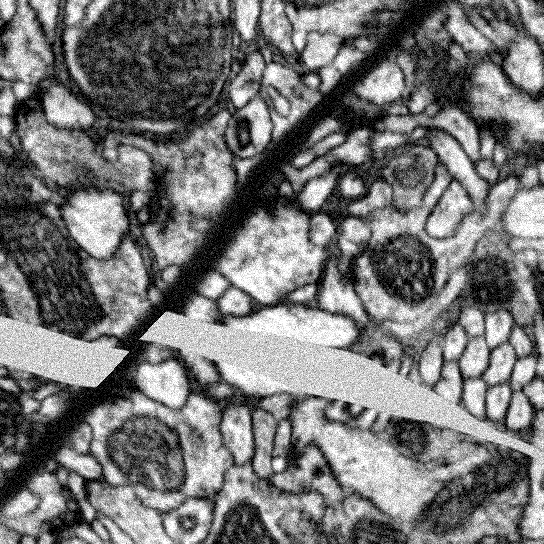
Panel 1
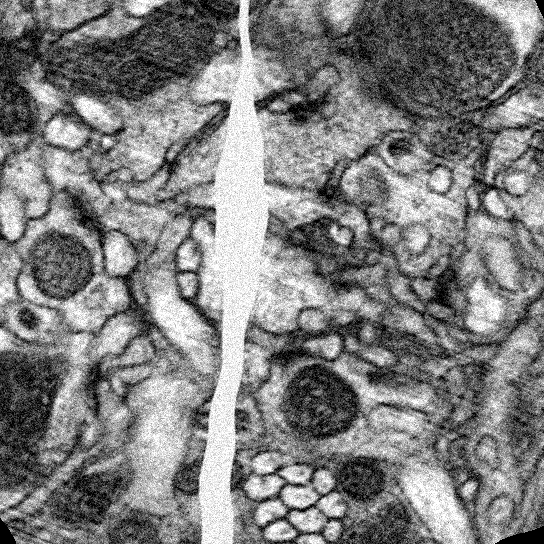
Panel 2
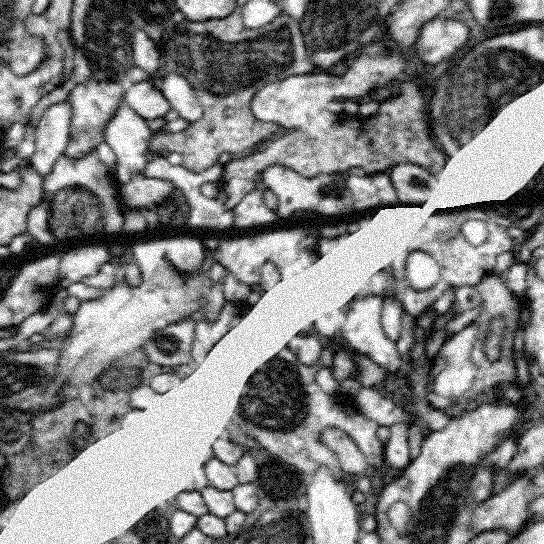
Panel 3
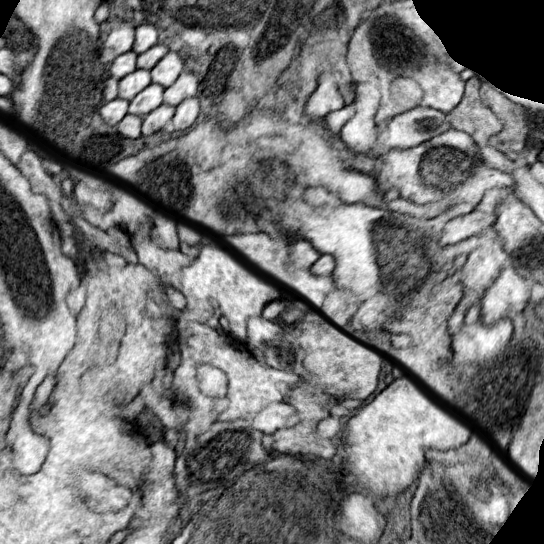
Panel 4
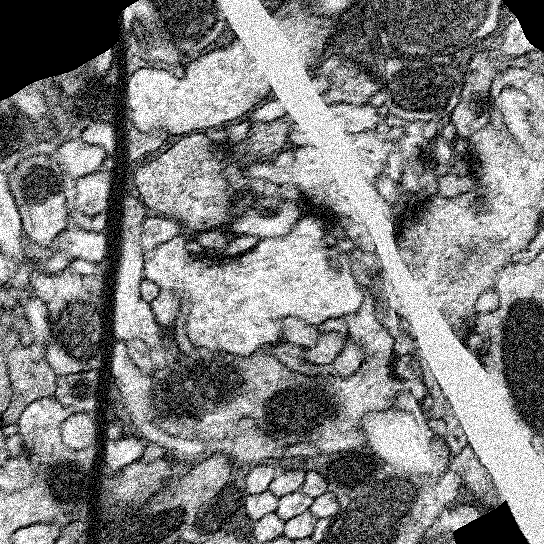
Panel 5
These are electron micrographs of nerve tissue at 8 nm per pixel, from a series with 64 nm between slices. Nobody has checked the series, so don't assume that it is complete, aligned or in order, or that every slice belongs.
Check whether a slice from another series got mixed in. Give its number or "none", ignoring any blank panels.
none

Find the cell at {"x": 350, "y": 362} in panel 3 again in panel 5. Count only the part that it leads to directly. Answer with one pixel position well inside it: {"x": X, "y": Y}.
{"x": 348, "y": 363}

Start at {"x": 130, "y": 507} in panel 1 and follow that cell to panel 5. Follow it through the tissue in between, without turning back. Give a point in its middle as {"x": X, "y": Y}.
{"x": 32, "y": 381}

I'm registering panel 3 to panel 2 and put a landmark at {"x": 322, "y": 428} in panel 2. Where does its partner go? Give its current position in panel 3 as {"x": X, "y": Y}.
{"x": 264, "y": 419}

